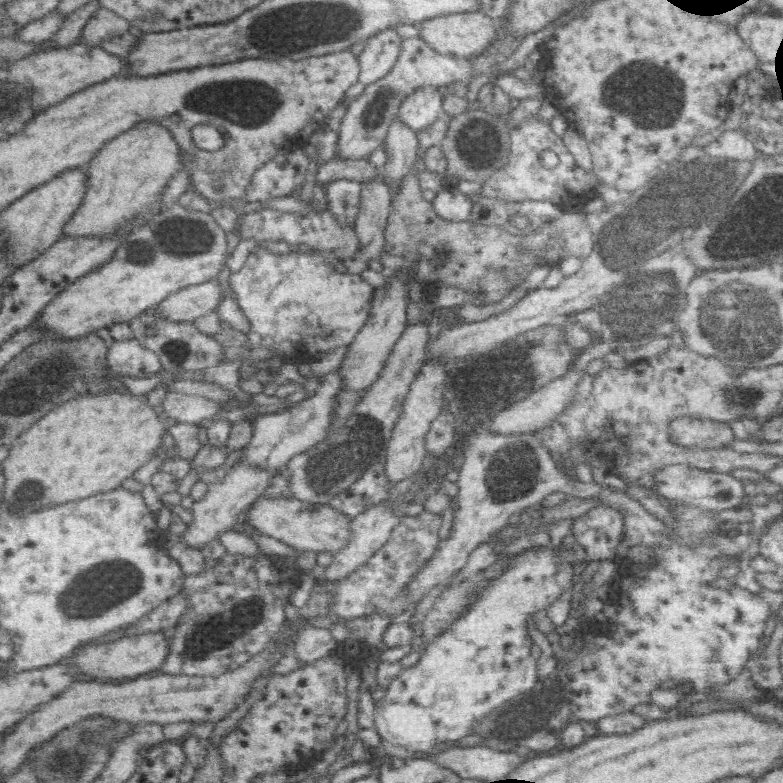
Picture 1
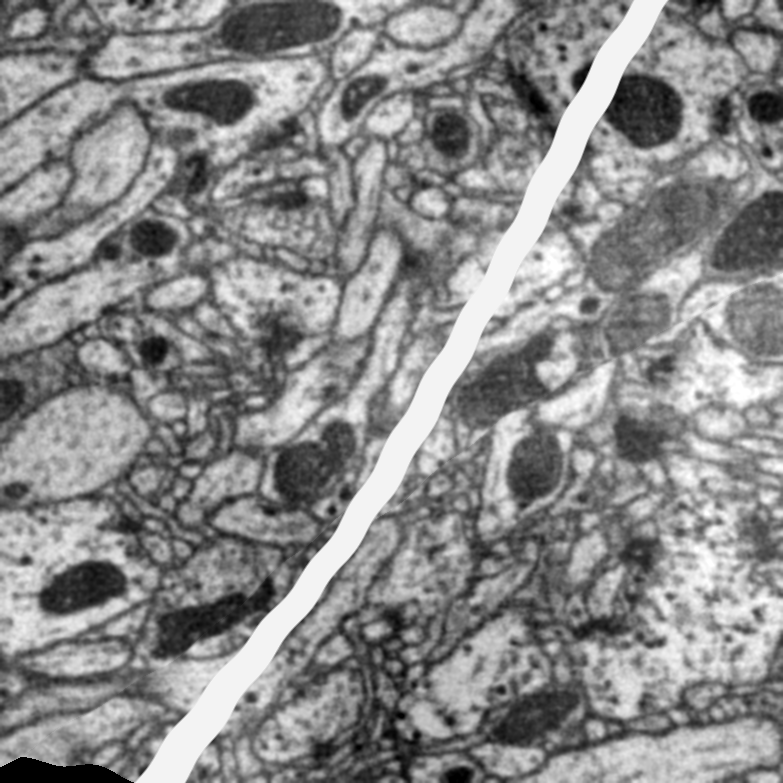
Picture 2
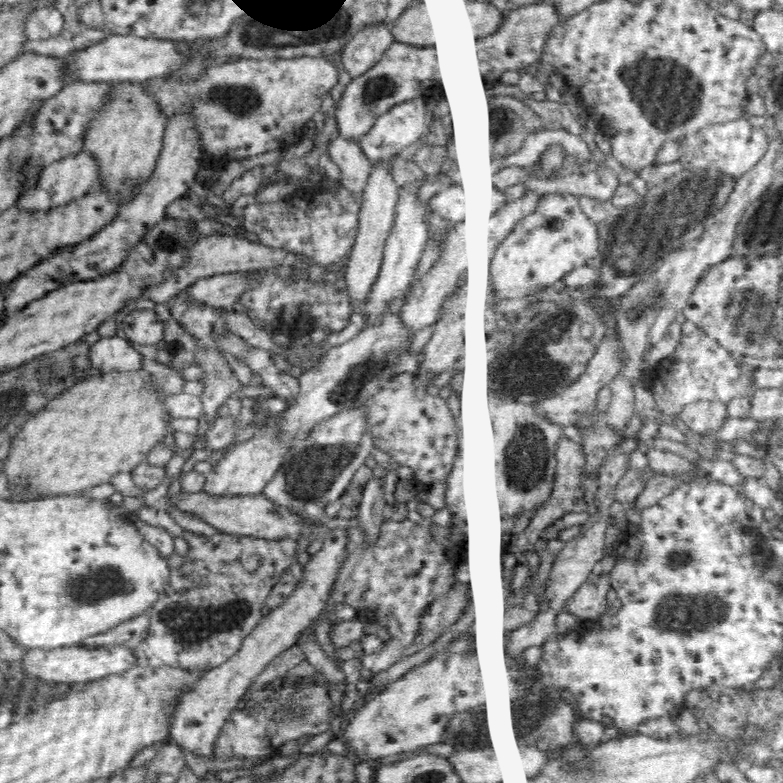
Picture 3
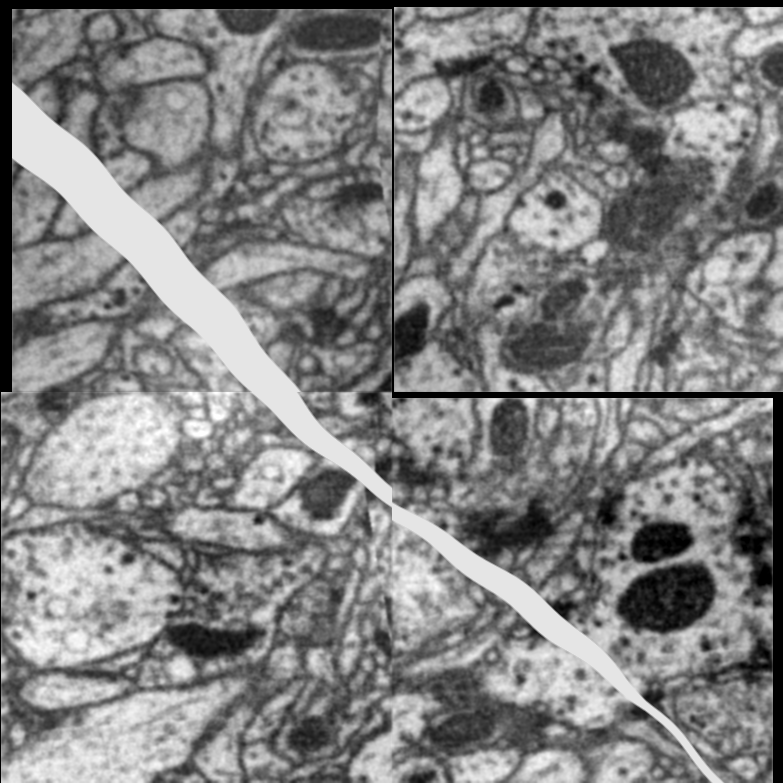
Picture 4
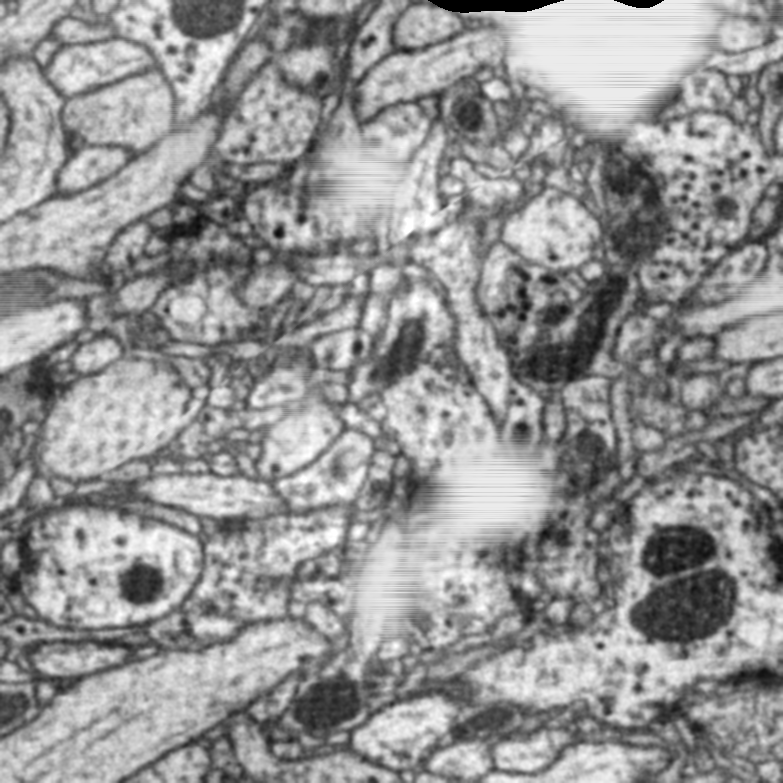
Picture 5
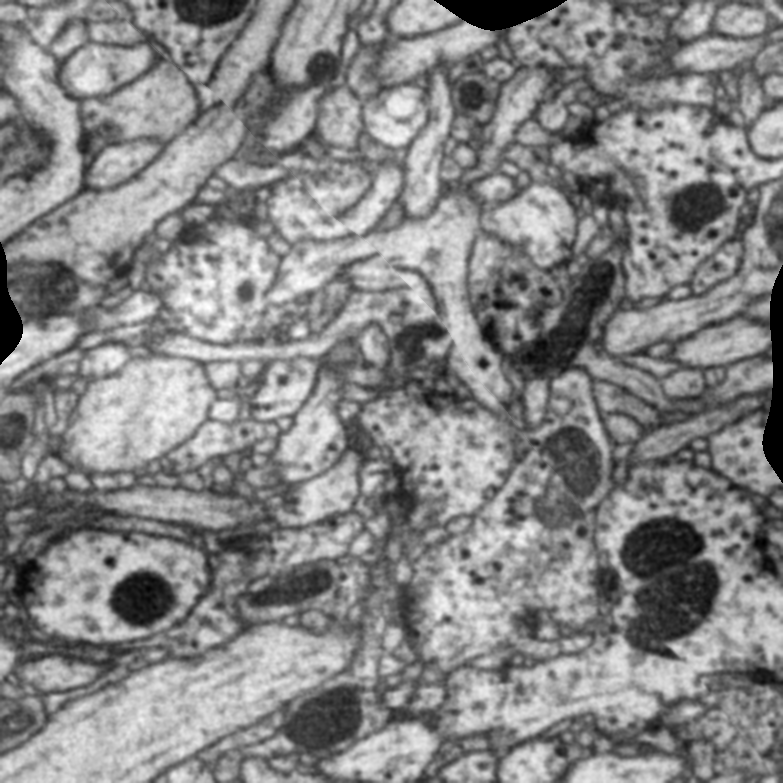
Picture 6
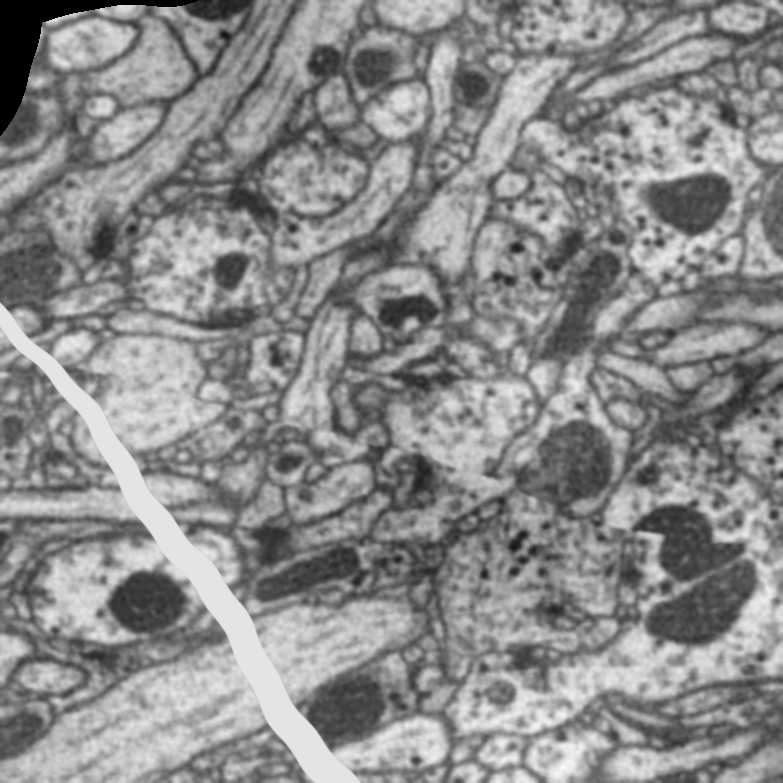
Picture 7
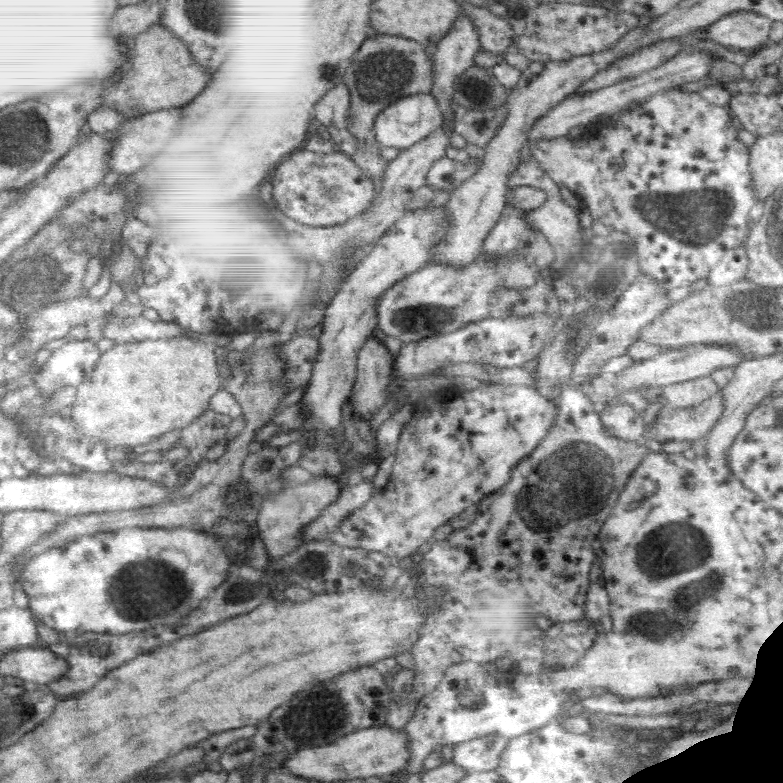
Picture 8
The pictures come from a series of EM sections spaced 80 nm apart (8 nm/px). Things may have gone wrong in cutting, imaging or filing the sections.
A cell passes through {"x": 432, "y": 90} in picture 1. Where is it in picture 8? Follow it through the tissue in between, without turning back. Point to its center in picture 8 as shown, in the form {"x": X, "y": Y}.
{"x": 411, "y": 120}

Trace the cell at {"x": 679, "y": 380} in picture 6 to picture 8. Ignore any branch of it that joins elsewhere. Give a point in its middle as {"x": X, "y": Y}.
{"x": 683, "y": 395}

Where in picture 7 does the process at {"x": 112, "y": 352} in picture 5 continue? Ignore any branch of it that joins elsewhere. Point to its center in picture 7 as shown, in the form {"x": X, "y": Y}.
{"x": 73, "y": 347}

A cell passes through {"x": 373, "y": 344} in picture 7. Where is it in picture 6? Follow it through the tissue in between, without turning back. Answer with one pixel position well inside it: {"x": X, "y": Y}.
{"x": 373, "y": 344}

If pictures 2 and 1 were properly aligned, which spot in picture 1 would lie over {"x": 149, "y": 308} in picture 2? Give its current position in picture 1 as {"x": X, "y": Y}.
{"x": 177, "y": 309}

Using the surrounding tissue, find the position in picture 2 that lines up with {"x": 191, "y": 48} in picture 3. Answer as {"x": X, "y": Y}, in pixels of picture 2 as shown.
{"x": 181, "y": 47}

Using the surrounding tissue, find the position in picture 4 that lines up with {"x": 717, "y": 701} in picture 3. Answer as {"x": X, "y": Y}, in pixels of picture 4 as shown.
{"x": 688, "y": 690}

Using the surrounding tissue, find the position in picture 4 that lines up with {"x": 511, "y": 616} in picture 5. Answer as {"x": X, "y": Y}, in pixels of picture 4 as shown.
{"x": 478, "y": 623}

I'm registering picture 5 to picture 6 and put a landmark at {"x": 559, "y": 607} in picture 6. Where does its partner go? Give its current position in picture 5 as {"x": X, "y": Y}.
{"x": 562, "y": 592}

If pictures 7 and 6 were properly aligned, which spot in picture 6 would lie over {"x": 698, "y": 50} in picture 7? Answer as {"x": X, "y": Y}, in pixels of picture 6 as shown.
{"x": 697, "y": 53}

